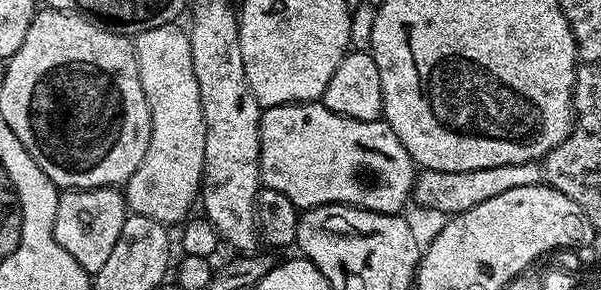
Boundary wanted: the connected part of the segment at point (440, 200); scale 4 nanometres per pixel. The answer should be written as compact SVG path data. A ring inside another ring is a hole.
M539 162L489 166L485 170L469 170L468 172L423 170L415 177L413 200L423 208L436 208L439 212L447 212L446 214L458 214L481 202L489 202L489 198L497 198L497 194L505 194L505 190L517 190L517 186L533 186L541 183L544 183L543 166Z

